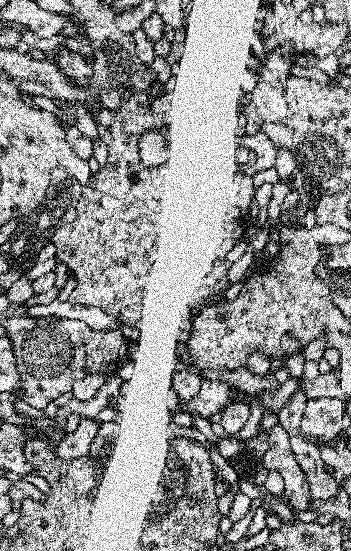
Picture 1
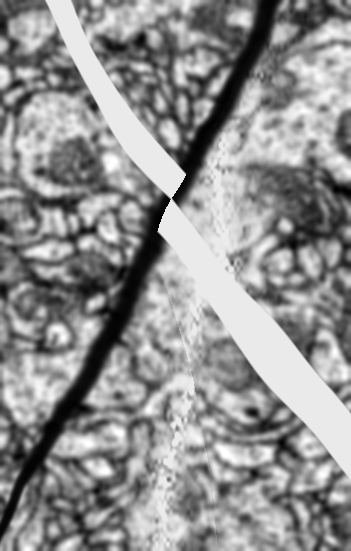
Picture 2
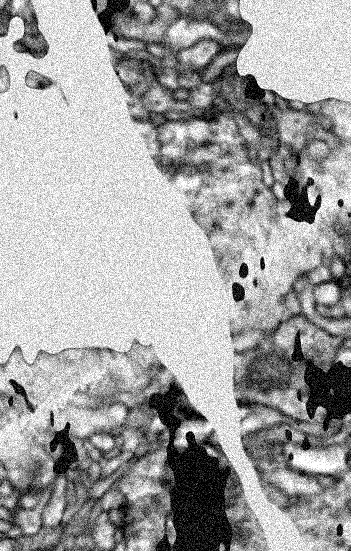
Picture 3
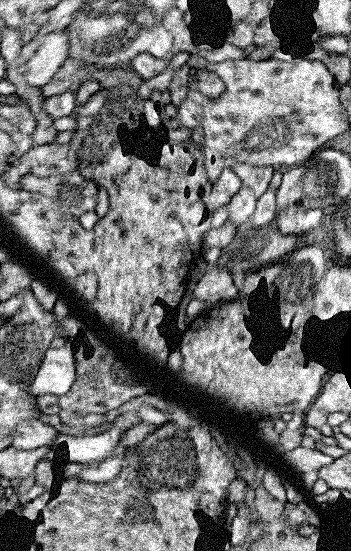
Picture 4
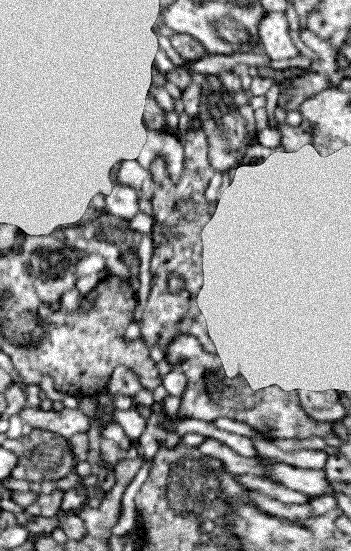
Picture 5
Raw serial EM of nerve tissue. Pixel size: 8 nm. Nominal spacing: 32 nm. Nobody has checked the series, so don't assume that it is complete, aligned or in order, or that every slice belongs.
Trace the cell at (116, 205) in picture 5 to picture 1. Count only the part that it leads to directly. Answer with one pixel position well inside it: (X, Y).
(284, 161)

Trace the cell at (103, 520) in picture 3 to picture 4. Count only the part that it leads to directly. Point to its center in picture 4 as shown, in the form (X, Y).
(240, 527)

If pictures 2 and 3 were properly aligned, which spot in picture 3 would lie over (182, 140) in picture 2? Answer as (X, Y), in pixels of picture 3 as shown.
(165, 99)

